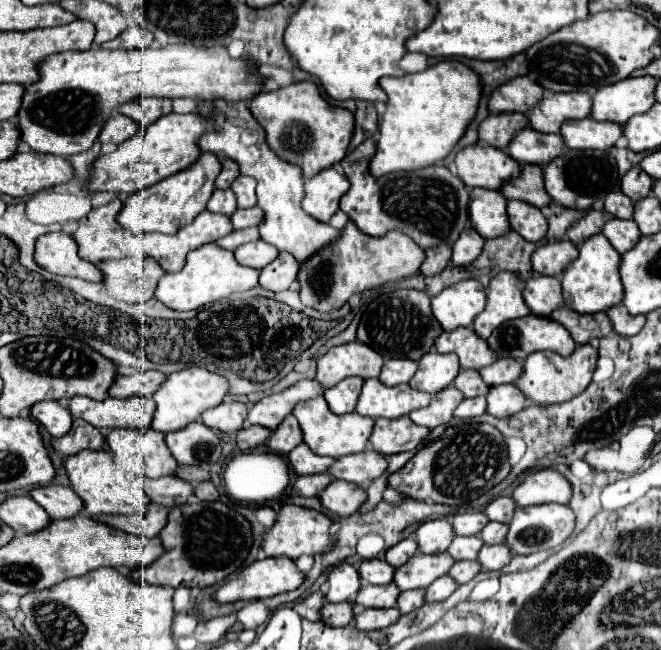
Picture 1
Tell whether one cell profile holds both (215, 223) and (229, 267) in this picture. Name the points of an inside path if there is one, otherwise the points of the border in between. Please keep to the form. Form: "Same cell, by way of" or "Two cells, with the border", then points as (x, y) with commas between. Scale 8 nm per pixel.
Two cells, with the border (166, 273), (180, 272), (185, 267), (186, 257), (189, 255), (189, 252), (198, 250), (205, 244), (216, 242)

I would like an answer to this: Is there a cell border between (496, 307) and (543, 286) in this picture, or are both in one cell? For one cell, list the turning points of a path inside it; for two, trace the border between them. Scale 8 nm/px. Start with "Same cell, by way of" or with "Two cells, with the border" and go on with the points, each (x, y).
Two cells, with the border (523, 281), (523, 296), (525, 302), (527, 303), (527, 306), (529, 306), (529, 308), (531, 309), (531, 313)

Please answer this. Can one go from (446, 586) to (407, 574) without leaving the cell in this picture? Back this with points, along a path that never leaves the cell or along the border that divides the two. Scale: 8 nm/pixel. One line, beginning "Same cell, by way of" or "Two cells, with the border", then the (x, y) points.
Two cells, with the border (426, 589), (435, 580), (437, 580), (437, 578), (448, 575)

